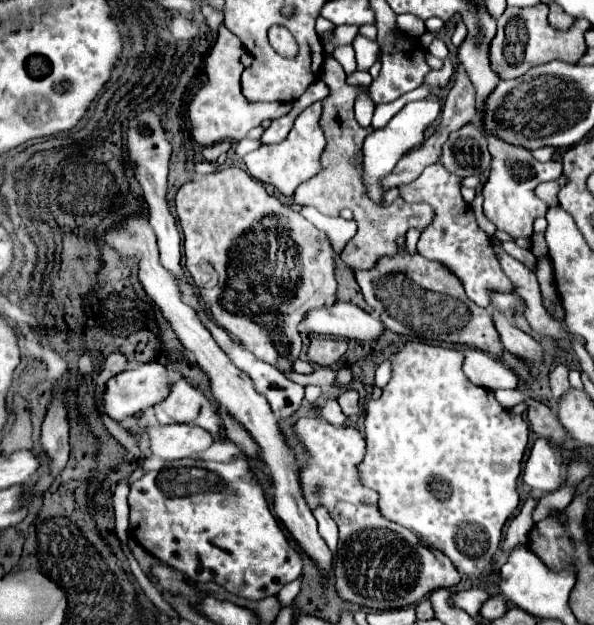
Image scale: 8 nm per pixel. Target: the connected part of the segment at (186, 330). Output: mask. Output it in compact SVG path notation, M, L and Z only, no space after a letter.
M138 213L136 217L124 221L120 227L106 233L106 243L112 245L124 259L138 263L138 279L140 279L146 295L156 303L156 307L162 311L162 315L170 321L178 339L182 341L182 345L196 357L198 365L208 373L208 377L212 381L212 393L214 393L220 409L230 413L230 417L234 417L248 431L248 435L256 441L256 445L260 447L260 457L266 463L266 467L272 475L272 483L274 483L274 513L276 513L276 517L284 523L284 527L292 533L292 537L300 543L300 547L312 557L316 567L322 573L328 573L330 565L332 565L332 553L330 553L326 541L320 537L318 527L316 527L316 519L314 519L308 503L304 501L300 479L298 479L298 471L302 467L296 461L294 449L286 443L286 437L278 427L276 415L272 413L266 399L254 389L252 379L244 371L240 371L230 361L230 357L218 347L214 337L200 323L194 309L182 303L180 291L178 291L178 285L176 285L172 273L160 265L156 235L148 223L148 217Z

